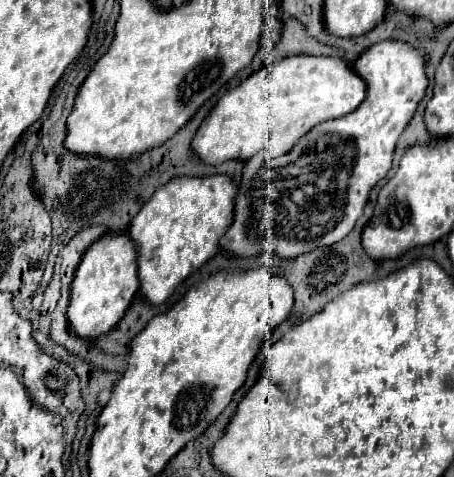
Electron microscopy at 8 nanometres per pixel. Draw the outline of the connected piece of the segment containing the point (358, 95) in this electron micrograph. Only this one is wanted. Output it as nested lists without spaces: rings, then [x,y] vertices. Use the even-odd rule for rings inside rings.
[[[293,55],[247,77],[239,87],[225,93],[217,107],[203,119],[191,149],[207,165],[229,159],[245,161],[271,145],[271,157],[291,151],[291,147],[317,123],[349,115],[365,99],[367,85],[353,69],[333,57]]]

